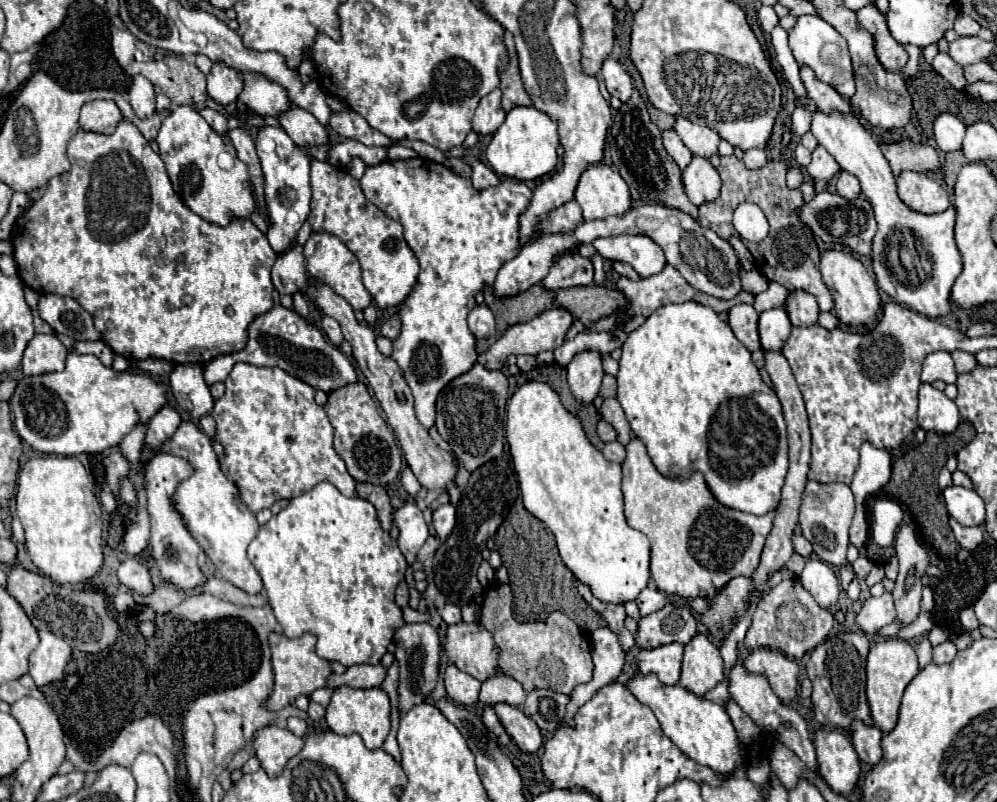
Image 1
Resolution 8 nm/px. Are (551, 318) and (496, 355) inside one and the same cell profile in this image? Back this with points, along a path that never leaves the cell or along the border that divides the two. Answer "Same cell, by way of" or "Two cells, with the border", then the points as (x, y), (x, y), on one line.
Same cell, by way of (532, 335)

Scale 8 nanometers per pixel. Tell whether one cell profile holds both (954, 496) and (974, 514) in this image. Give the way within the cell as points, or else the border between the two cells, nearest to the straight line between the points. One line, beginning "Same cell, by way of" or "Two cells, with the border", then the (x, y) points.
Same cell, by way of (963, 501), (976, 510)

